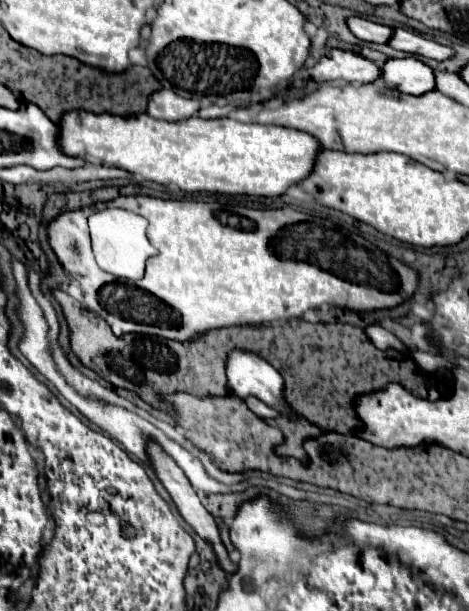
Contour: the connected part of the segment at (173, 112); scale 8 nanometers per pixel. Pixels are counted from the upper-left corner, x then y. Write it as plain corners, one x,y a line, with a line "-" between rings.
162,89
154,93
154,97
150,97
148,103
148,115
162,121
182,121
196,115
198,109
200,109
198,101
178,97
170,89

